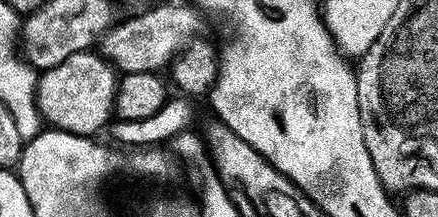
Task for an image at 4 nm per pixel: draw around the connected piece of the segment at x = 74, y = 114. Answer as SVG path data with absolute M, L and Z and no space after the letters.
M97 51L72 54L64 62L43 71L38 78L38 112L47 125L59 132L93 137L111 123L120 76L113 64Z

